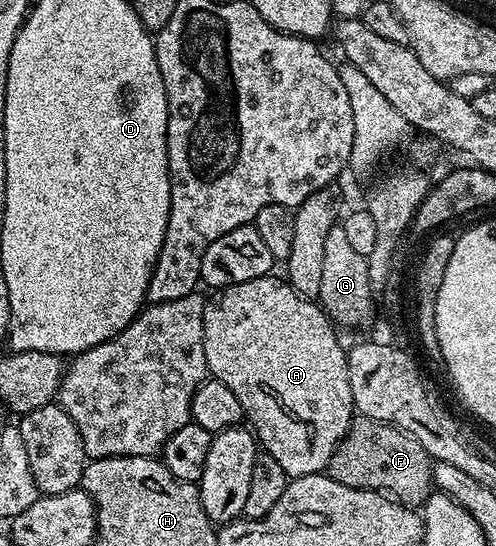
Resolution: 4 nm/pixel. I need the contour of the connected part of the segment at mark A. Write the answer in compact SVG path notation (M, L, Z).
M271 274L220 288L207 299L202 311L204 358L209 375L236 394L243 417L265 455L276 458L287 477L316 476L329 469L336 446L356 416L352 386L348 382L348 352L345 347L342 349L334 333L335 325L321 307L296 294L285 279L276 277Z

